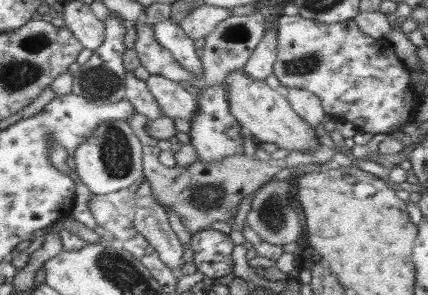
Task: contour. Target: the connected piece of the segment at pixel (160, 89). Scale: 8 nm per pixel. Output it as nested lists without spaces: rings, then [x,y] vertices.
[[[150,74],[145,82],[164,116],[186,119],[186,121],[190,121],[192,116],[195,116],[197,112],[195,95],[182,88],[177,81]]]

